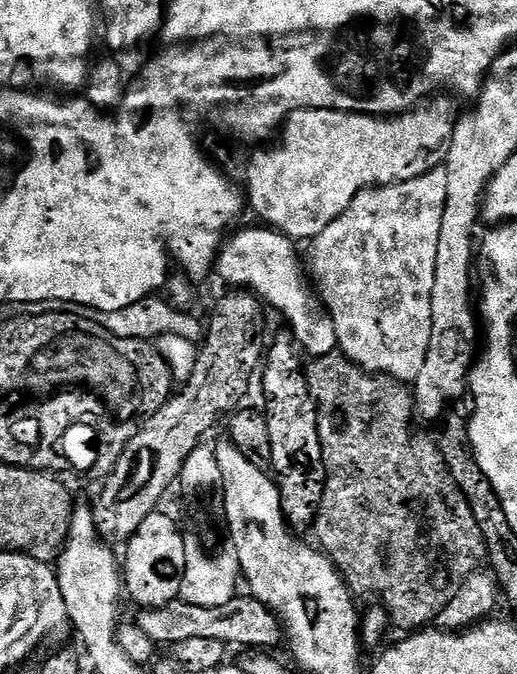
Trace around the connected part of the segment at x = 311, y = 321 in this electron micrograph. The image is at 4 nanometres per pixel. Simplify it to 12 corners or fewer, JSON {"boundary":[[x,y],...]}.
{"boundary":[[267,226],[229,235],[215,271],[281,312],[309,357],[336,331],[297,245]]}

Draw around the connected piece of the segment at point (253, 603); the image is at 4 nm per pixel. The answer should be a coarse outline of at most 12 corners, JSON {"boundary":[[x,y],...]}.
{"boundary":[[248,594],[223,606],[177,598],[135,627],[156,646],[216,639],[248,650],[282,640],[279,620]]}

